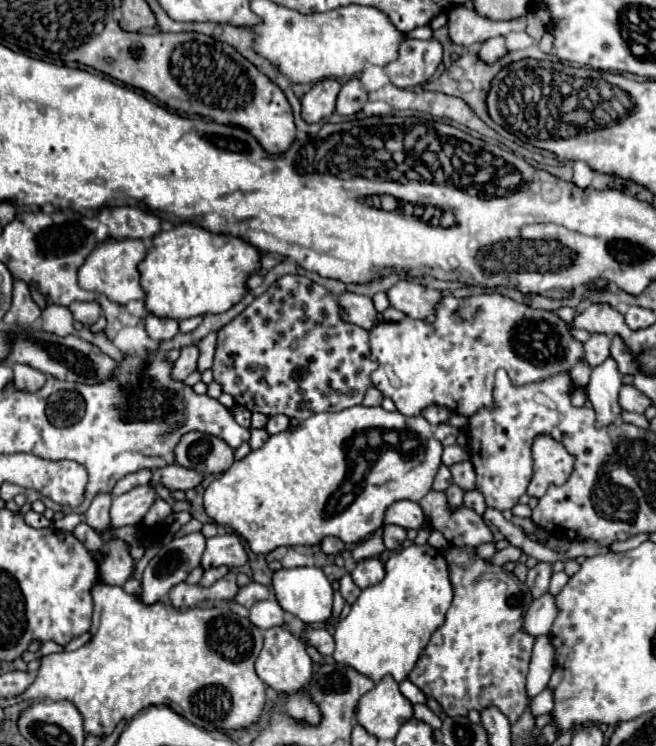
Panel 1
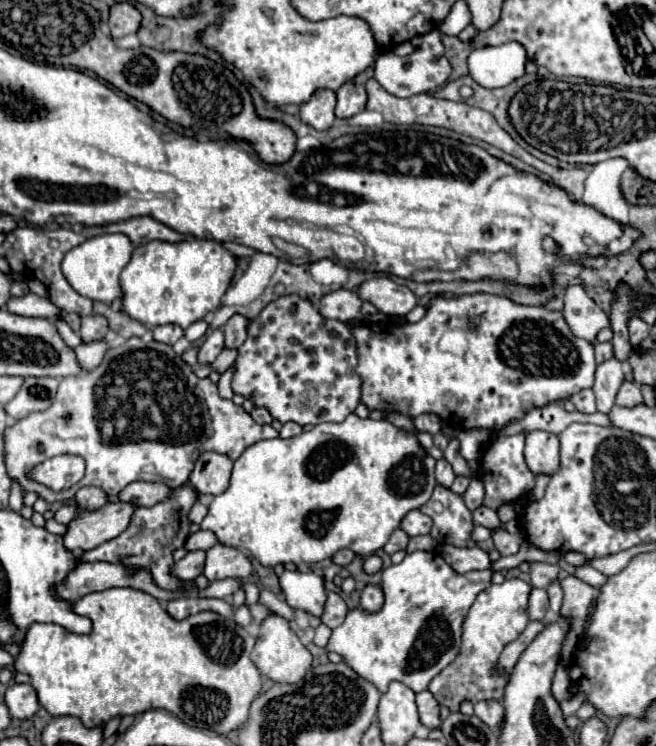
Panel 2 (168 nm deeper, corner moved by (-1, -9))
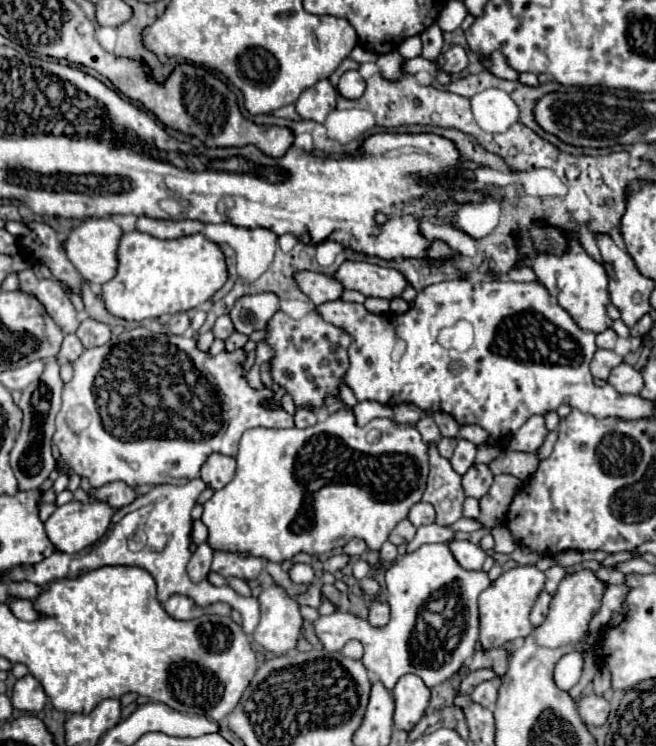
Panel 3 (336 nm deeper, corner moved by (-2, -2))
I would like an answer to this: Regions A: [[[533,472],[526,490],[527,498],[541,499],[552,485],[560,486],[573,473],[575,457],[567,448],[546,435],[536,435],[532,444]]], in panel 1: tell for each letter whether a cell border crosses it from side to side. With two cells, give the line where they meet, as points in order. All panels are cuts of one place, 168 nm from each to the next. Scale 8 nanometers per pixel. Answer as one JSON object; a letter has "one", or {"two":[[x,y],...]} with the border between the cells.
{"A":"one"}

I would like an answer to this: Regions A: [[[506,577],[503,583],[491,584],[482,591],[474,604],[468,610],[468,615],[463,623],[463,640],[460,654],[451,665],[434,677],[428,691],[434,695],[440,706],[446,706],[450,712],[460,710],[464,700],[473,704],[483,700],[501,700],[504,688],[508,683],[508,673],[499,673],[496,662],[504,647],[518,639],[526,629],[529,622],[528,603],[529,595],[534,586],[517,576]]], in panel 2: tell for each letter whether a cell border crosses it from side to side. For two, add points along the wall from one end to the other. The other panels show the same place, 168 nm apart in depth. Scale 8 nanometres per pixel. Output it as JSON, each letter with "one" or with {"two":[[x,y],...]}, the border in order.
{"A":"one"}

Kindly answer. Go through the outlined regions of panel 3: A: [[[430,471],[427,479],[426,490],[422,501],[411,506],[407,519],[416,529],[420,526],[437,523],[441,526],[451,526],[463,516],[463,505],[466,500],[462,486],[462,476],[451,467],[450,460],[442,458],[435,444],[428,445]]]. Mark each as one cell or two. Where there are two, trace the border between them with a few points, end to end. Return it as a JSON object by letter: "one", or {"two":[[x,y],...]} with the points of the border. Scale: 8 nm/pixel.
{"A":{"two":[[421,501],[427,501],[432,505],[436,522]]}}

